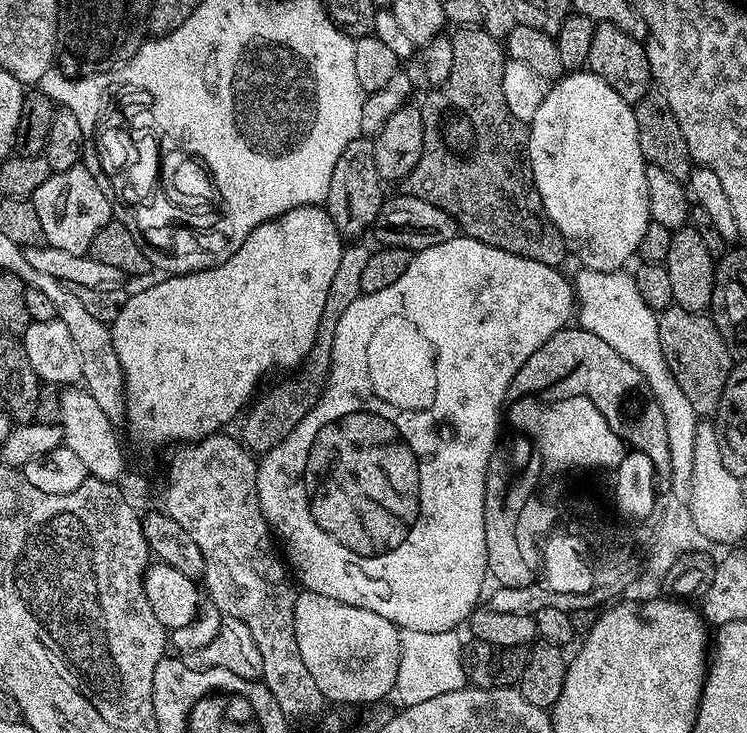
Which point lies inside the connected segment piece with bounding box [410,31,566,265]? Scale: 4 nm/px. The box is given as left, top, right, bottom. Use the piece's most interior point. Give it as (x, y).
(478, 164)

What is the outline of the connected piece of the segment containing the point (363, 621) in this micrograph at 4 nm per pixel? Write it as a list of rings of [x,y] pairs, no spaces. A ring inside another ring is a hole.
[[[304,588],[297,591],[296,609],[294,610],[294,626],[298,630],[298,646],[302,646],[302,658],[306,658],[306,666],[310,666],[310,674],[318,678],[318,686],[325,697],[346,698],[347,700],[374,700],[383,701],[383,696],[388,696],[397,691],[400,687],[401,668],[404,665],[404,629],[398,627],[386,614],[378,614],[378,610],[370,610],[362,606],[350,606],[346,602],[338,602],[326,594],[318,594],[318,590],[313,588]]]

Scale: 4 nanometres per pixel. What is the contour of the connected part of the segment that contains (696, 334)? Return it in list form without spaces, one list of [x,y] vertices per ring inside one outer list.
[[[673,307],[659,313],[658,319],[662,350],[666,352],[666,362],[670,364],[670,371],[679,389],[693,408],[711,409],[718,394],[718,386],[722,386],[722,378],[730,363],[722,346],[722,338],[718,338],[718,330],[707,315],[686,314],[686,310]]]

